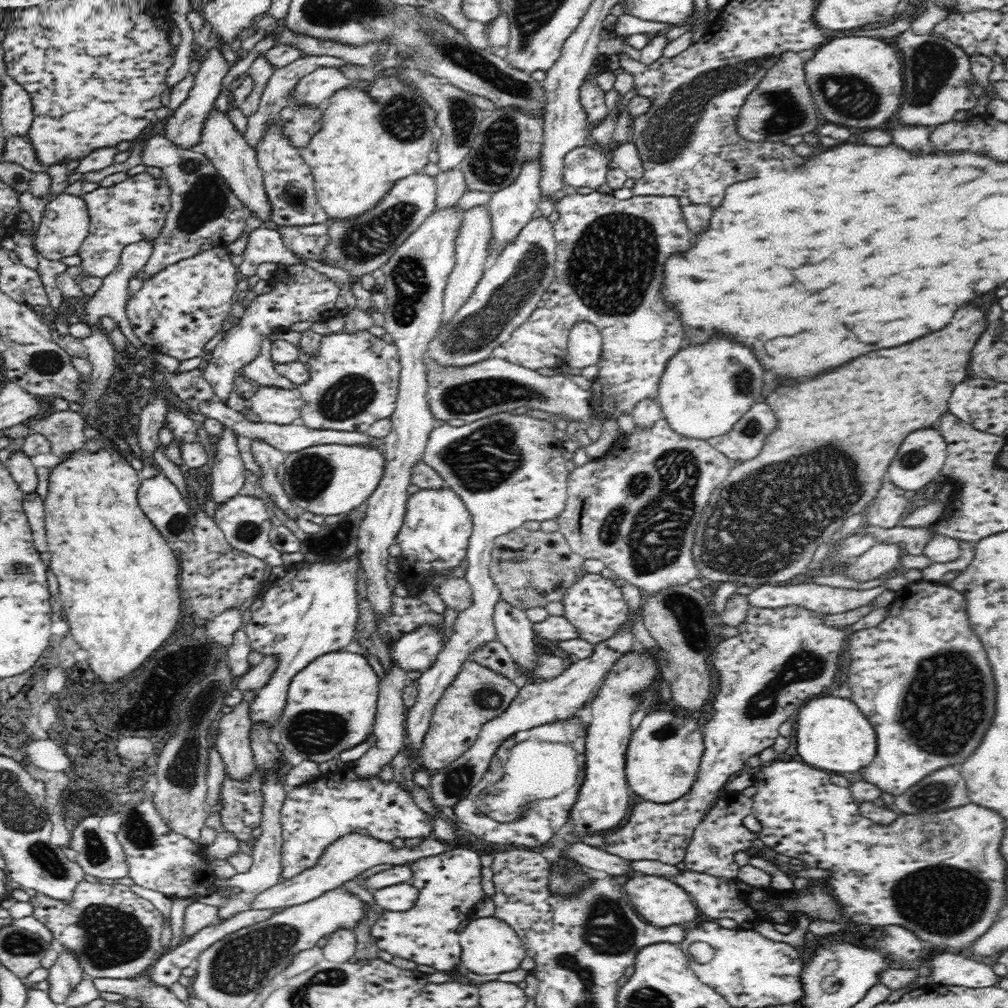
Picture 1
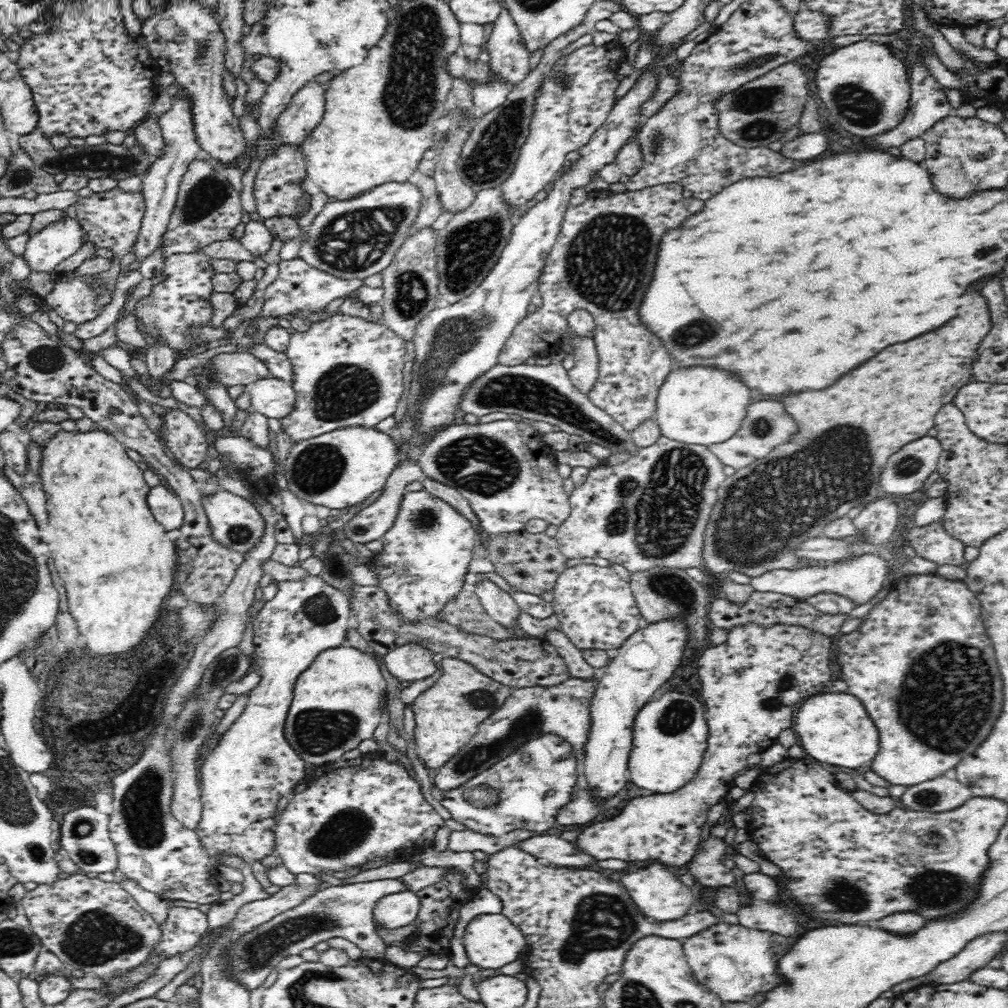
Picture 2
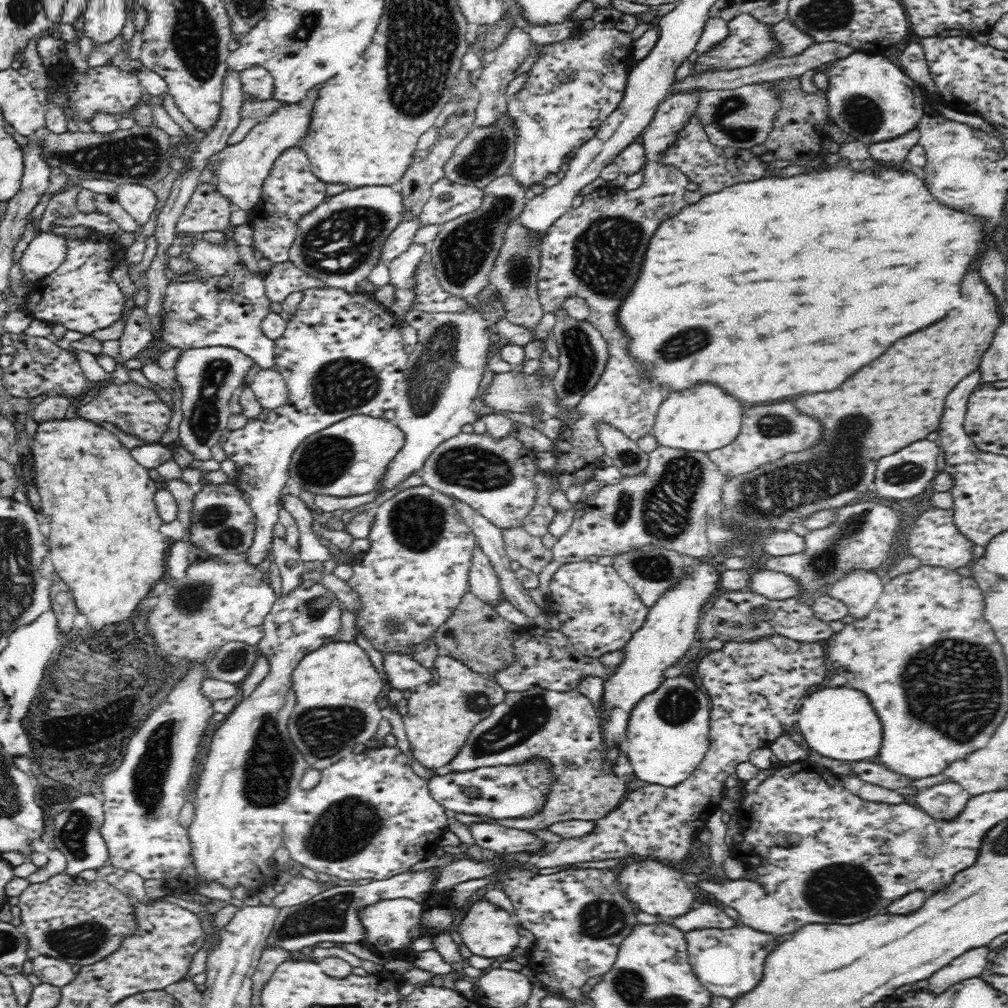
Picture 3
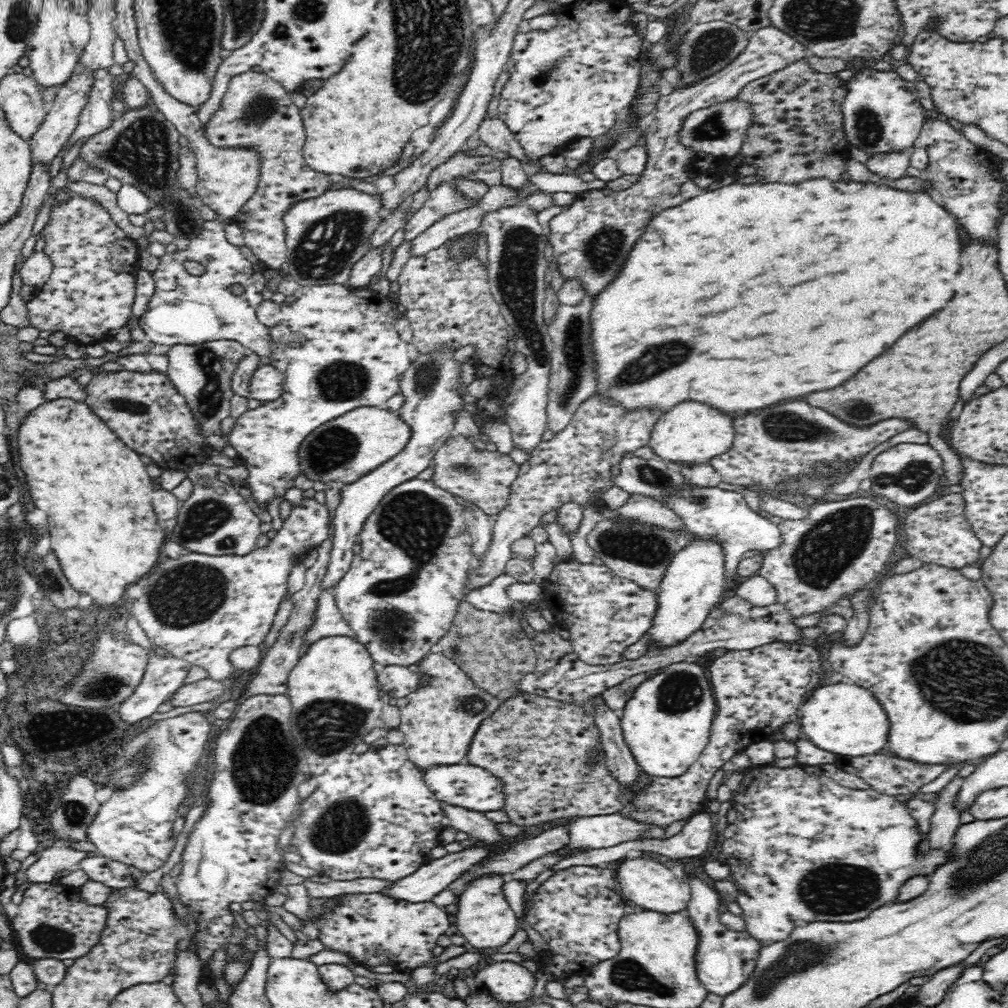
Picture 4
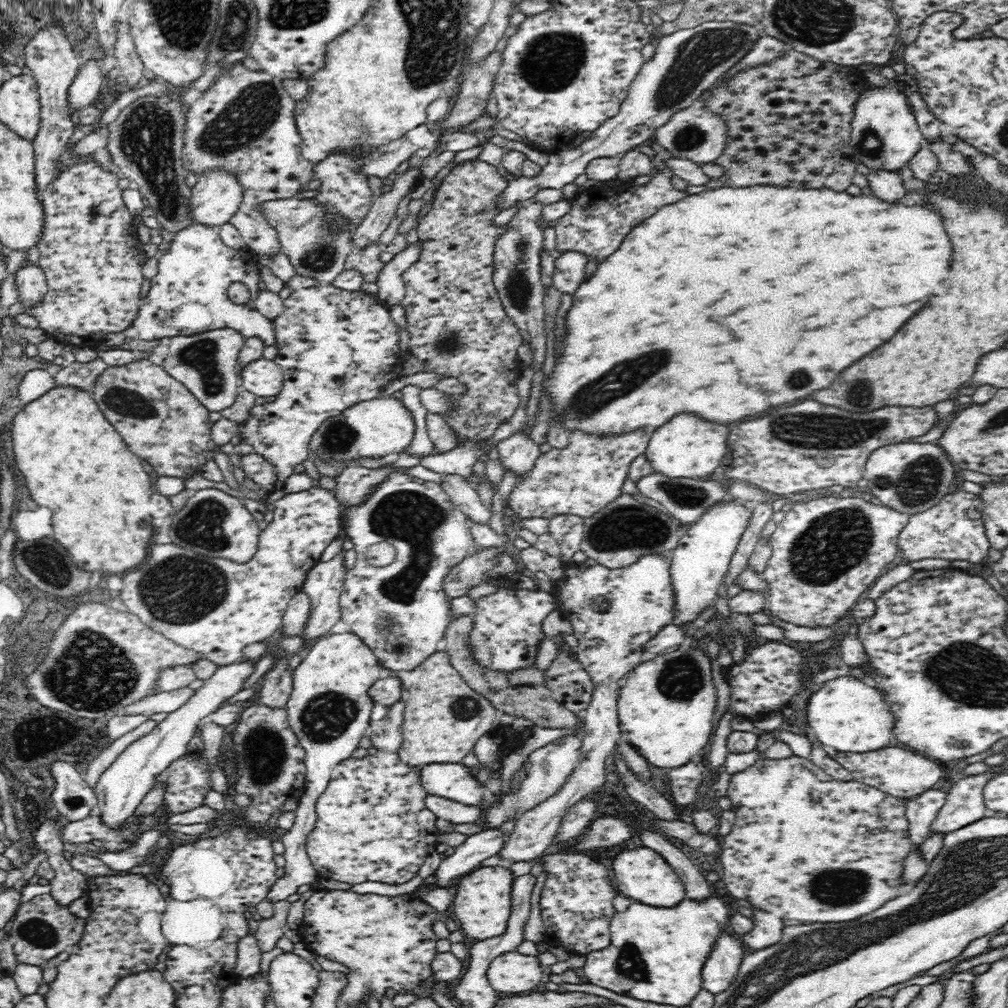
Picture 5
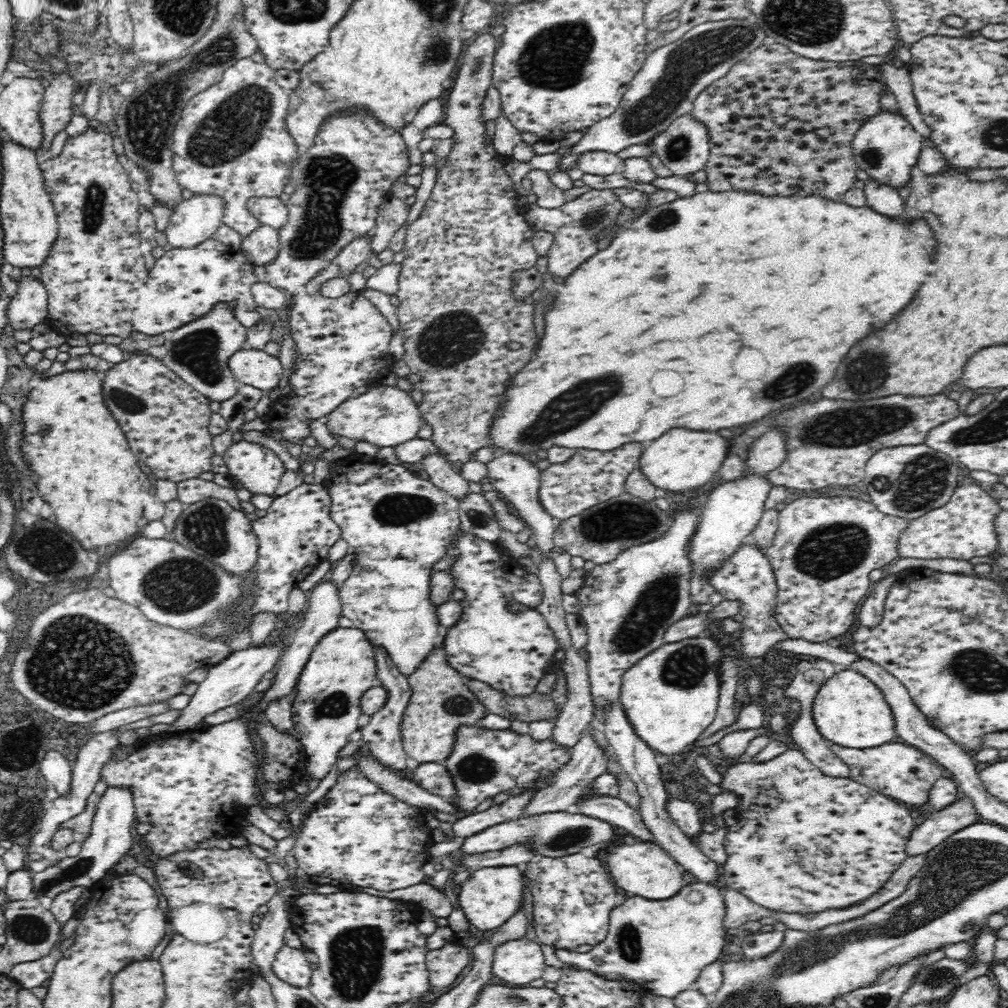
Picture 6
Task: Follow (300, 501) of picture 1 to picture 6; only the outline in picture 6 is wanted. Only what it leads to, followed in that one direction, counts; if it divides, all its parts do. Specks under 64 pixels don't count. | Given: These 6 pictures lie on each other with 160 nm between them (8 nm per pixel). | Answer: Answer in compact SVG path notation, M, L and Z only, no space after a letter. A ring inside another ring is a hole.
M371 383L368 390L357 397L350 397L337 406L325 419L327 428L332 434L366 440L376 446L398 446L416 438L417 432L423 424L419 412L419 405L412 399L407 390L394 385Z

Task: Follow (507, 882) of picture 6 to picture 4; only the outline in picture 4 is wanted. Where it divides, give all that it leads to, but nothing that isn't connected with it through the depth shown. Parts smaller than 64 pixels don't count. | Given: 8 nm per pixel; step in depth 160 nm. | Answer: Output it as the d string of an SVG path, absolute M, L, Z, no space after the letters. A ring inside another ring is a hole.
M484 874L470 880L466 887L457 893L456 926L463 934L463 938L474 948L498 948L504 946L516 932L519 926L516 914L510 908L502 886L507 881L507 876L502 874Z

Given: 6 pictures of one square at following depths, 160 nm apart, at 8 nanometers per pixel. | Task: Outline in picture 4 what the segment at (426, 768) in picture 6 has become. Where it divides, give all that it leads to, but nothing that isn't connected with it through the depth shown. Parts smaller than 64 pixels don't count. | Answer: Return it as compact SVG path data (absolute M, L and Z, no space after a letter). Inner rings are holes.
M466 764L437 765L423 770L423 777L425 785L441 802L484 813L488 810L500 810L504 806L502 783L480 766L466 766Z

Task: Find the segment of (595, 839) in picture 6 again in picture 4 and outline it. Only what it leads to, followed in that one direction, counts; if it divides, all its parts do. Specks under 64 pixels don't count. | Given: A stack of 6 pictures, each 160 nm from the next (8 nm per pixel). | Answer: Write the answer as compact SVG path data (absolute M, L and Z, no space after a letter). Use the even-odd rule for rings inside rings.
M478 841L474 846L468 846L459 852L448 853L444 857L426 862L424 865L410 876L397 880L392 886L389 886L383 893L404 900L410 903L422 903L433 901L433 898L442 890L448 889L448 885L454 880L458 880L466 871L472 870L474 866L484 862L488 856L489 845L483 841Z

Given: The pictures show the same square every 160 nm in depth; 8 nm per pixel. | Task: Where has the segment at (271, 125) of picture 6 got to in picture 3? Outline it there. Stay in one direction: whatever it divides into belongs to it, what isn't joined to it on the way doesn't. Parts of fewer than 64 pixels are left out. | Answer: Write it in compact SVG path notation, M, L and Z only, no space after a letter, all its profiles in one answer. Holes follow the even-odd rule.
M252 67L239 73L244 101L269 101L273 98L275 80L265 68ZM300 144L286 148L265 179L262 197L256 207L247 212L246 224L252 229L254 250L262 253L264 258L274 264L288 261L288 252L296 236L296 222L327 198L326 186L326 183L312 173L306 152L300 148Z

